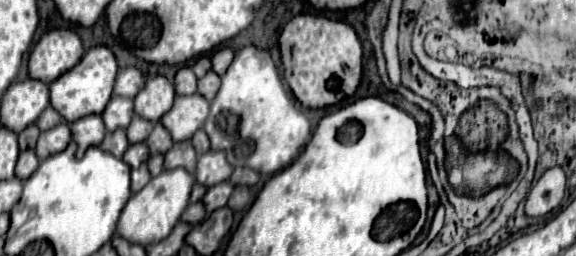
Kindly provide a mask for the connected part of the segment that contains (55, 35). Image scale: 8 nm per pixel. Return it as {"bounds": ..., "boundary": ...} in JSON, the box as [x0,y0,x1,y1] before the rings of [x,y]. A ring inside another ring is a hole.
{"bounds":[28,29,82,83],"boundary":[[[54,29],[34,45],[28,57],[30,77],[52,83],[72,69],[80,61],[82,53],[82,41],[72,29]]]}

